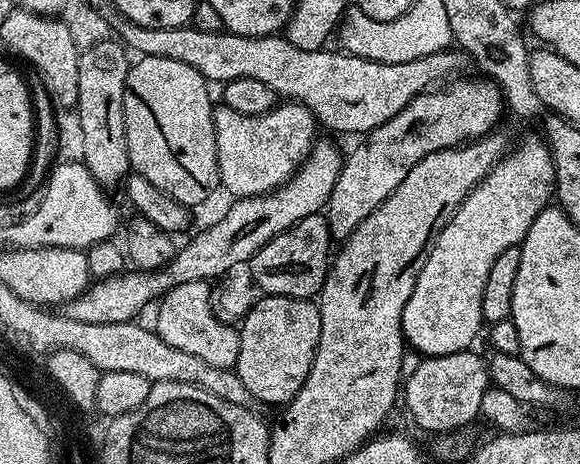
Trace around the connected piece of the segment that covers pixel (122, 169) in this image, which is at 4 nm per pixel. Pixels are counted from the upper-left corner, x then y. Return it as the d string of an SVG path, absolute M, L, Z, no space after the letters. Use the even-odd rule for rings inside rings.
M110 37L84 48L79 54L79 97L75 115L83 127L84 148L80 162L95 177L103 189L110 189L130 174L125 132L125 75L131 59L126 48L116 38ZM126 55L126 56L125 56Z

